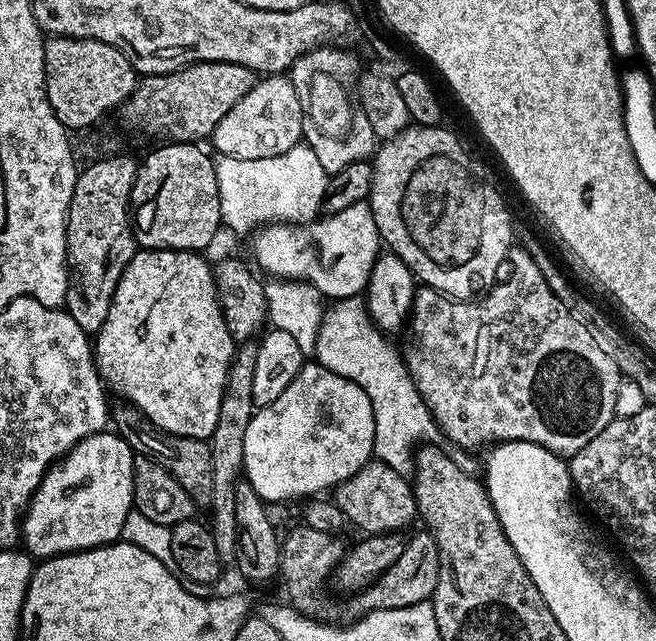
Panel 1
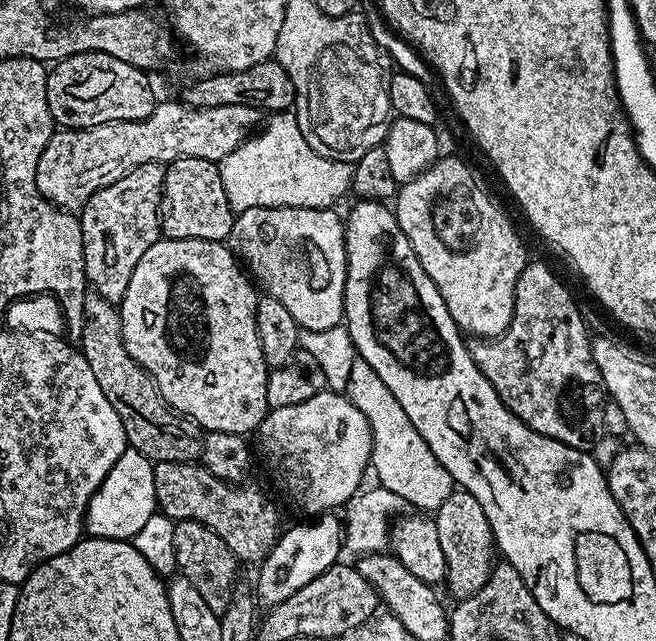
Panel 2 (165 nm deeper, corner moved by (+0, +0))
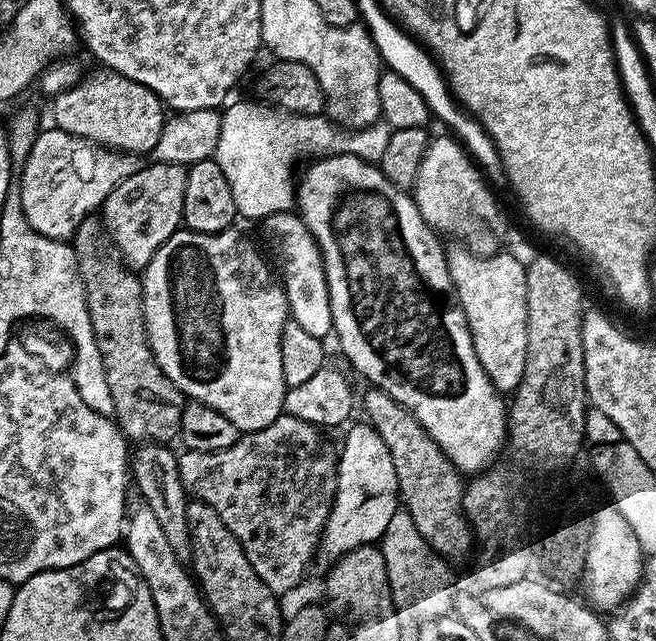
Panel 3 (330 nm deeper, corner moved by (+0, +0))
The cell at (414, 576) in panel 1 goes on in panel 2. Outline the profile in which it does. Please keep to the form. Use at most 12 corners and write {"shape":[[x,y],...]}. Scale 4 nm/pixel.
{"shape":[[453,490],[434,513],[456,598],[490,578],[494,541],[478,498]]}

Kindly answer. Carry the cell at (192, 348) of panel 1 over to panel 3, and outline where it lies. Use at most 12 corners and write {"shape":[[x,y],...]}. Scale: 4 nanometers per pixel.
{"shape":[[235,227],[142,270],[144,329],[241,433],[284,412],[284,285]]}

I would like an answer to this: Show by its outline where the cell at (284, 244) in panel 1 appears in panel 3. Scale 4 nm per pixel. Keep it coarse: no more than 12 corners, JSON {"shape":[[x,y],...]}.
{"shape":[[295,211],[262,220],[276,243],[288,311],[332,333],[324,259]]}

